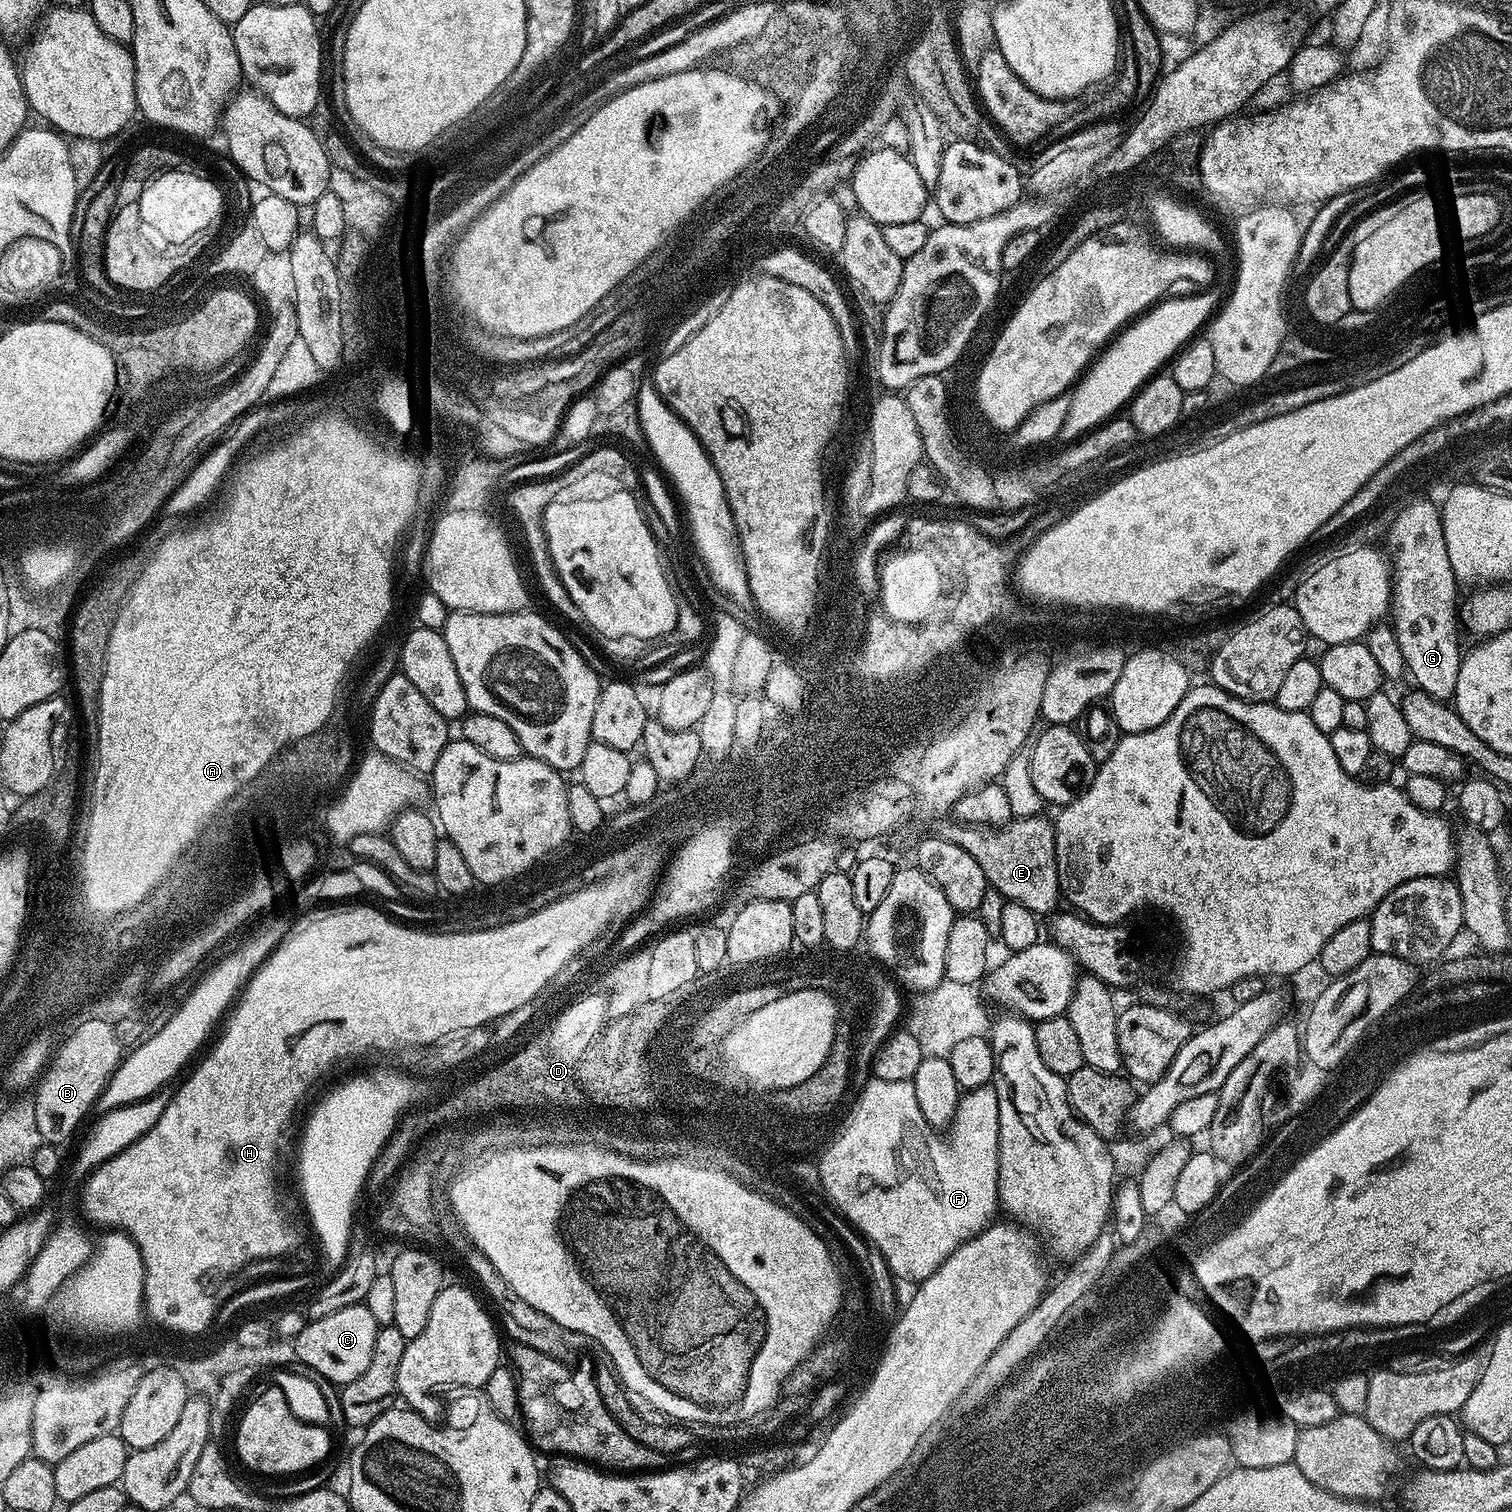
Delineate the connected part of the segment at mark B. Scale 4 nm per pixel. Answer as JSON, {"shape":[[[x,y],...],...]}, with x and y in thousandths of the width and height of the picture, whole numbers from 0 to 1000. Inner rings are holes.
{"shape":[[[55,675],[50,678],[51,680],[46,684],[43,689],[39,691],[34,700],[33,704],[26,713],[23,719],[22,732],[24,735],[25,747],[27,748],[27,753],[29,755],[38,758],[42,757],[42,754],[45,754],[50,749],[50,745],[56,741],[56,737],[63,733],[63,728],[68,724],[71,714],[77,709],[77,706],[79,704],[81,700],[81,688],[77,682],[76,677],[69,675]]]}

